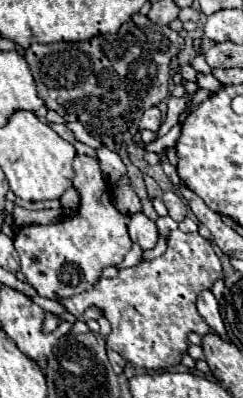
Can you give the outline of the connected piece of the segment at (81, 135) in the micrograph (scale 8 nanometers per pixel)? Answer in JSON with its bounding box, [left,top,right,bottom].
[67,123,101,149]

